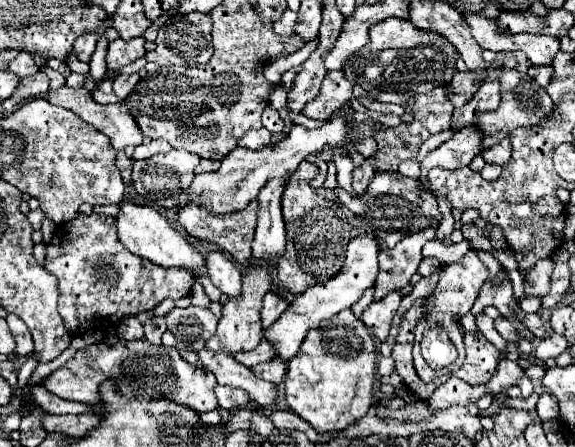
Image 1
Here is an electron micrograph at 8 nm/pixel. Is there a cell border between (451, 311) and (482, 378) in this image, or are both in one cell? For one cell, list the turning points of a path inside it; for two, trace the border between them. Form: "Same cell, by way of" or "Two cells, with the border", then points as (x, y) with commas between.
Two cells, with the border (460, 368), (464, 365), (465, 360), (465, 346), (464, 341), (462, 340), (461, 327)

